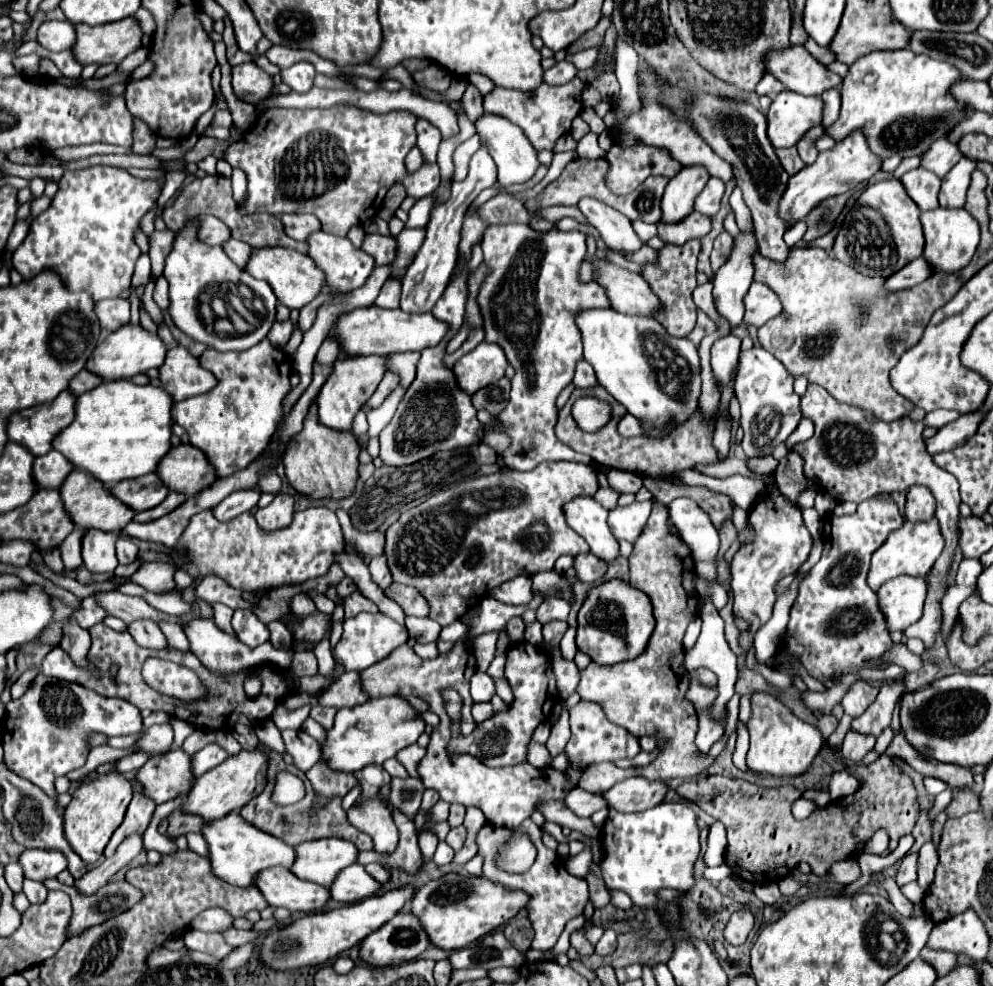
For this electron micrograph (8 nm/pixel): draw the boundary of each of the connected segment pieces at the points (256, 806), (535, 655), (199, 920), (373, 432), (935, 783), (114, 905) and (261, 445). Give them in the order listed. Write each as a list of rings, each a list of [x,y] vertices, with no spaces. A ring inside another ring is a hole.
[[[264,745],[264,749],[270,751],[270,755],[268,755],[268,757],[270,757],[268,785],[266,785],[266,789],[264,789],[256,799],[252,799],[248,805],[242,807],[242,817],[244,817],[248,823],[252,823],[252,825],[256,825],[258,829],[262,829],[262,831],[266,831],[266,833],[270,833],[270,835],[282,839],[282,841],[284,841],[286,845],[290,845],[290,847],[296,847],[296,845],[300,845],[300,843],[304,843],[304,841],[310,841],[310,839],[322,839],[322,837],[316,837],[316,835],[310,837],[310,833],[340,833],[340,835],[334,835],[334,837],[340,837],[340,839],[352,841],[352,843],[358,847],[358,851],[368,851],[368,849],[374,847],[370,835],[364,835],[362,831],[358,831],[354,825],[348,823],[340,799],[330,801],[328,807],[320,809],[318,813],[310,813],[312,801],[314,801],[314,789],[312,789],[310,781],[306,779],[306,775],[304,775],[300,769],[296,769],[294,765],[286,765],[286,763],[282,761],[282,757],[280,757],[276,751],[272,751],[270,747]],[[282,769],[286,769],[286,771],[294,773],[296,777],[300,777],[300,779],[304,781],[304,785],[306,785],[306,795],[304,795],[304,799],[298,801],[298,803],[294,803],[294,805],[276,805],[276,803],[272,801],[272,791],[274,791],[276,775],[278,775]]]
[[[526,641],[512,645],[506,655],[506,679],[508,679],[512,693],[516,697],[514,705],[508,711],[496,713],[492,719],[478,723],[476,731],[468,737],[462,737],[459,733],[462,707],[459,693],[449,687],[441,690],[441,695],[446,700],[447,714],[452,721],[452,738],[446,747],[448,753],[474,755],[486,767],[504,767],[504,765],[516,765],[516,763],[526,761],[526,745],[530,741],[530,735],[534,733],[534,729],[540,723],[544,723],[548,719],[552,707],[556,705],[556,697],[558,697],[556,679],[554,679],[552,665],[550,665],[550,655],[542,653],[540,647],[530,645]],[[520,681],[522,681],[522,687],[520,687]]]
[[[214,907],[214,909],[206,909],[204,913],[200,913],[192,921],[192,927],[198,929],[198,931],[206,931],[206,933],[210,933],[212,929],[216,933],[222,933],[222,931],[230,929],[232,923],[234,923],[234,917],[228,915],[228,911],[224,911],[220,907]]]
[[[396,387],[396,389],[386,397],[386,401],[384,401],[378,409],[372,409],[372,411],[368,413],[368,425],[370,425],[368,435],[370,435],[370,437],[380,435],[380,431],[388,425],[388,421],[392,419],[394,411],[396,411],[396,407],[398,407],[398,403],[400,403],[400,399],[404,397],[406,391],[408,391],[408,387]]]
[[[924,777],[924,787],[926,787],[926,791],[928,791],[930,795],[938,795],[938,793],[942,793],[944,789],[948,789],[948,785],[946,785],[944,781],[934,779],[934,777]]]
[[[46,879],[44,887],[48,891],[64,891],[72,899],[72,919],[68,923],[66,939],[80,935],[82,931],[100,925],[122,911],[128,911],[142,899],[142,893],[128,881],[110,881],[96,895],[80,895],[74,885],[64,885],[58,879]]]
[[[264,338],[264,341],[260,341],[256,347],[248,351],[238,351],[238,353],[220,353],[208,347],[200,355],[200,365],[208,369],[210,373],[214,373],[214,377],[218,379],[218,385],[210,389],[208,393],[176,403],[172,409],[172,417],[178,425],[182,425],[188,431],[190,443],[206,453],[216,473],[220,477],[226,477],[248,467],[248,463],[252,463],[276,435],[278,425],[284,417],[282,399],[290,393],[290,375],[293,370],[291,359],[287,355],[284,356],[280,349],[274,349],[268,338]]]

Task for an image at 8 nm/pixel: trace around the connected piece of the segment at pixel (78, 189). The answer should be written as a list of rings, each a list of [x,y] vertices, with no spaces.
[[[96,165],[82,171],[64,173],[58,185],[60,189],[52,199],[50,207],[30,221],[26,239],[14,251],[12,255],[14,269],[24,277],[24,281],[32,279],[34,275],[46,269],[52,269],[62,277],[68,291],[72,293],[86,291],[94,301],[118,297],[122,289],[130,287],[134,265],[142,253],[134,241],[134,233],[140,231],[142,217],[156,205],[162,193],[162,183],[150,179],[138,179],[120,167]]]

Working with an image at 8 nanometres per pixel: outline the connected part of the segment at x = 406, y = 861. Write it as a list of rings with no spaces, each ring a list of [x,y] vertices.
[[[392,811],[394,813],[394,823],[398,825],[400,831],[400,841],[398,847],[392,855],[378,855],[378,853],[360,853],[358,855],[358,863],[360,865],[368,865],[368,863],[388,863],[392,869],[404,869],[408,873],[414,873],[422,867],[422,855],[418,849],[418,837],[416,837],[416,827],[414,823],[402,815],[400,811]]]

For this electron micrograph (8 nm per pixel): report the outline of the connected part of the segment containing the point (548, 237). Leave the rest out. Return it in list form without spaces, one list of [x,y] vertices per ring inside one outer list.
[[[490,225],[482,239],[482,253],[484,253],[484,265],[490,269],[490,273],[484,277],[484,283],[480,287],[480,311],[484,315],[484,333],[488,343],[498,343],[502,349],[504,345],[516,345],[514,349],[504,349],[504,355],[508,351],[510,359],[508,363],[514,367],[512,377],[512,391],[510,391],[510,403],[506,409],[496,417],[498,425],[488,427],[484,425],[480,433],[480,441],[486,437],[486,433],[498,431],[510,437],[508,449],[498,453],[496,465],[500,469],[516,469],[516,471],[532,471],[542,461],[578,461],[578,463],[592,463],[588,455],[580,455],[564,445],[554,435],[554,425],[558,419],[556,409],[556,397],[558,393],[572,381],[574,377],[574,365],[582,359],[582,339],[580,331],[574,325],[576,311],[592,309],[592,307],[610,307],[608,297],[602,287],[596,283],[582,283],[580,281],[580,265],[586,255],[586,235],[582,231],[534,231],[530,225]]]

